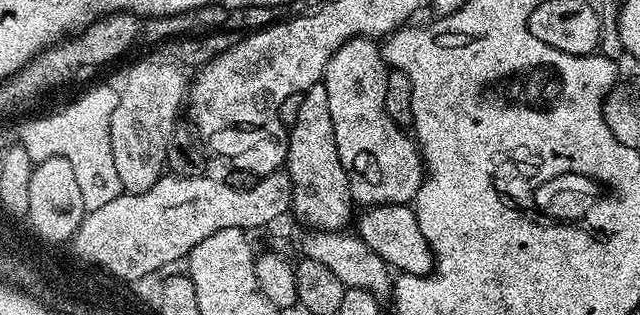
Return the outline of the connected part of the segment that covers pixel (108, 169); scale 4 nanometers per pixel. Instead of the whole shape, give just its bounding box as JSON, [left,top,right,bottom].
[21,87,124,211]

